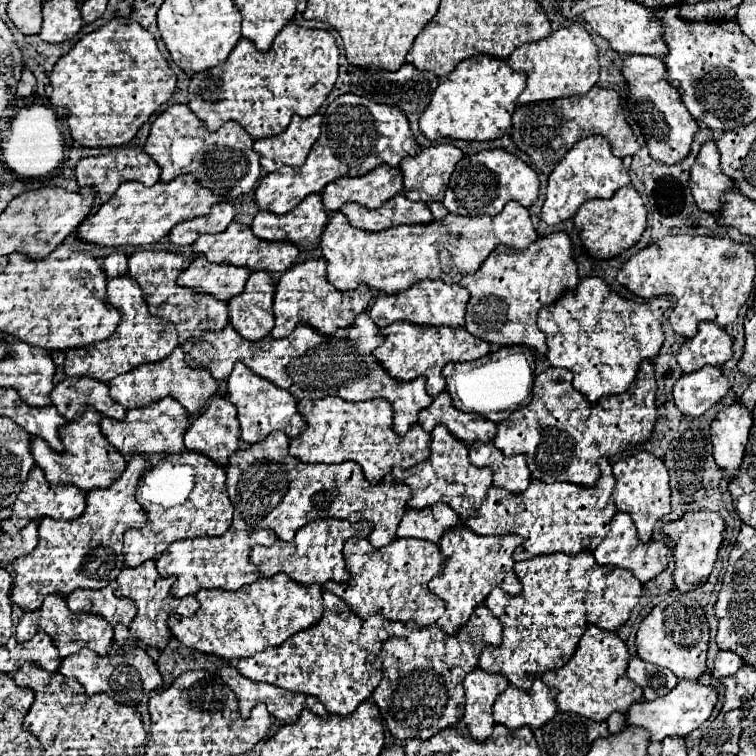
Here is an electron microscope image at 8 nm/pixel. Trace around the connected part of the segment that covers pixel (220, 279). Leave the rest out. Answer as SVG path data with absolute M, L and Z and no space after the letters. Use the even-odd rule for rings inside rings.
M196 258L190 268L178 276L176 282L178 286L188 286L228 302L232 296L242 294L248 276L250 270L238 270L236 266L226 264L208 264L206 258Z

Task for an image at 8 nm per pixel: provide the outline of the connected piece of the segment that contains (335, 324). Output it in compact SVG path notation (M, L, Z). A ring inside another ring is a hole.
M324 258L306 260L302 264L292 266L290 270L286 270L276 286L276 298L274 298L276 324L270 332L270 336L272 338L286 338L292 334L292 330L298 324L308 324L316 332L332 336L338 328L352 326L356 316L368 310L370 300L372 300L372 296L362 296L360 290L352 290L352 292L336 290L326 278Z

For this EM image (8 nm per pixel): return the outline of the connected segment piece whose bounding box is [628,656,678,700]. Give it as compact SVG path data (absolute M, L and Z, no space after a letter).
M634 656L628 664L628 678L632 678L644 690L646 700L666 696L678 684L678 678L672 674L672 670L644 662L638 656Z

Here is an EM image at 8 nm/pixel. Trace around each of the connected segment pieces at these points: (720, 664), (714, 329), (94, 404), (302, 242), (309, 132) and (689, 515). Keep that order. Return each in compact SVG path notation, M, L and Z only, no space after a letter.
M718 652L716 660L714 660L714 670L712 676L714 678L724 678L724 676L732 676L738 672L738 668L742 666L742 658L734 652Z
M702 322L698 334L684 342L678 354L678 364L682 372L690 374L706 364L722 366L732 358L732 354L732 338L726 334L726 330L714 322Z
M66 378L52 390L50 402L68 422L78 420L88 408L96 408L112 420L124 420L126 416L126 410L110 398L108 384L94 382L94 378Z
M318 194L304 198L290 214L270 214L258 212L252 222L252 232L260 240L268 242L290 242L298 250L314 250L322 236L322 230L328 222L328 216L322 208Z
M314 114L310 118L294 116L282 136L264 138L254 142L254 150L262 156L260 164L266 172L276 172L280 166L302 166L312 144L320 136L322 116Z
M712 510L686 512L680 520L666 522L662 526L662 534L668 536L674 544L674 548L672 548L674 562L676 562L674 586L680 592L694 590L708 580L708 576L714 568L714 562L718 558L718 550L720 550L720 544L722 544L722 532L724 532L724 520L722 520L720 514L716 514Z

